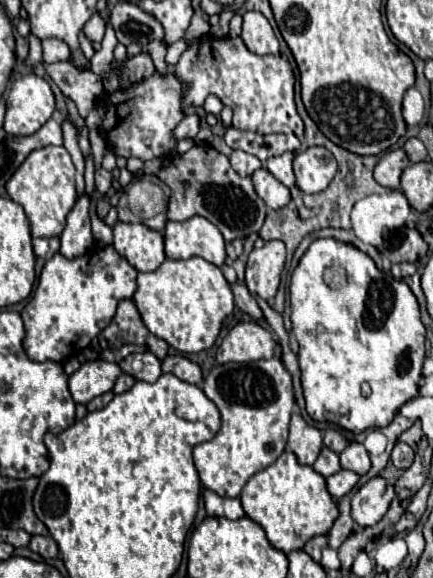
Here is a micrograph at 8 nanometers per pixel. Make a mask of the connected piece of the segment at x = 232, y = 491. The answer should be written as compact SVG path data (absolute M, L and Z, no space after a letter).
M278 358L228 362L210 370L202 390L218 406L222 428L212 440L194 446L194 466L204 488L222 498L236 498L248 478L274 464L286 448L294 408L292 376Z

